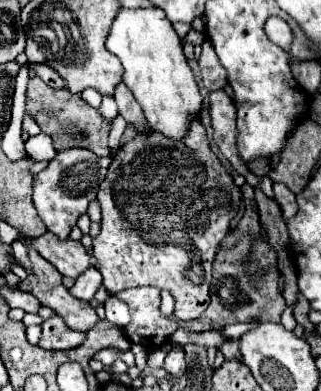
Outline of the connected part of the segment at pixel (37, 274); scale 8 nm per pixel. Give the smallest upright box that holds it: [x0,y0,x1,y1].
[20,247,100,331]

